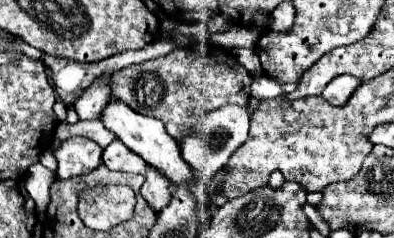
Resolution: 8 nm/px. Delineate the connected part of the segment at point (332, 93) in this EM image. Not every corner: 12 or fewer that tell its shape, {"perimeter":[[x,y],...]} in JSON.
{"perimeter":[[337,76],[323,90],[323,98],[333,106],[343,106],[359,80]]}

